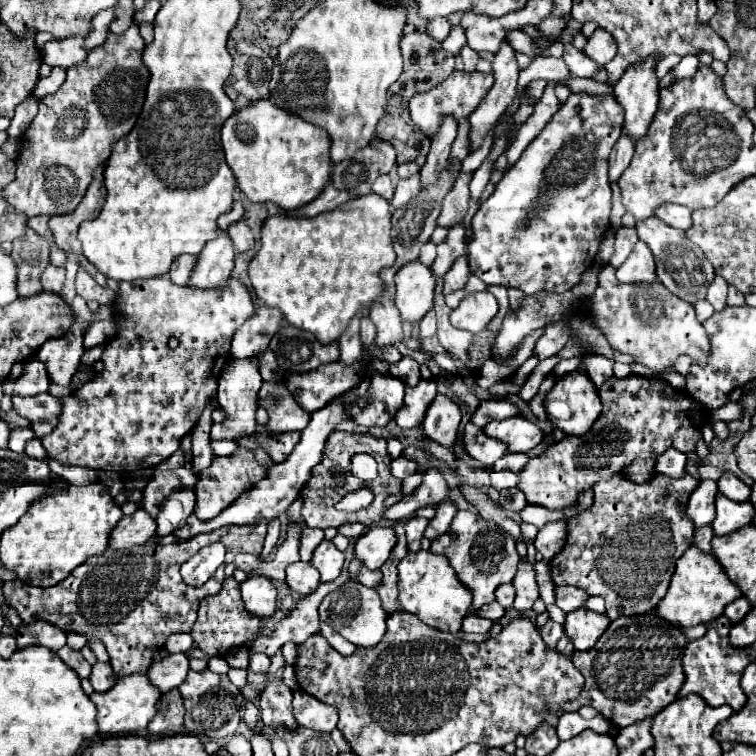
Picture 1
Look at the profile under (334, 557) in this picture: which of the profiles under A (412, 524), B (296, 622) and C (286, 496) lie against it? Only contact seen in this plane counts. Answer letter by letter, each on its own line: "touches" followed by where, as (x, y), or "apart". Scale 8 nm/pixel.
A: apart
B: touches (333, 579)
C: apart

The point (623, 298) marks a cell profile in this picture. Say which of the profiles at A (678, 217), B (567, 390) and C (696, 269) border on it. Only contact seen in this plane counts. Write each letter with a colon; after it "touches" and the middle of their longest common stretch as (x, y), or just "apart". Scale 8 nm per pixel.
A: apart
B: apart
C: touches (677, 295)

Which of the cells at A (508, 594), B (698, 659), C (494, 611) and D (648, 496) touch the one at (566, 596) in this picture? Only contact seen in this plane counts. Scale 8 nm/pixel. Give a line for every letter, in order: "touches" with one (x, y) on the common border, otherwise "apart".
A: apart
B: apart
C: apart
D: touches (575, 585)

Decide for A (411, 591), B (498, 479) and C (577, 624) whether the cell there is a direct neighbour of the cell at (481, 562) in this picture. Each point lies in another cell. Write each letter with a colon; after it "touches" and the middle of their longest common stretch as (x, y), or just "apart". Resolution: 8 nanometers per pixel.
A: touches (456, 574)
B: apart
C: apart

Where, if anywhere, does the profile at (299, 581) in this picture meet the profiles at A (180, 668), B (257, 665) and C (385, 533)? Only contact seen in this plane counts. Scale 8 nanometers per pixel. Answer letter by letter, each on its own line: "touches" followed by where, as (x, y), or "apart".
A: apart
B: apart
C: apart

